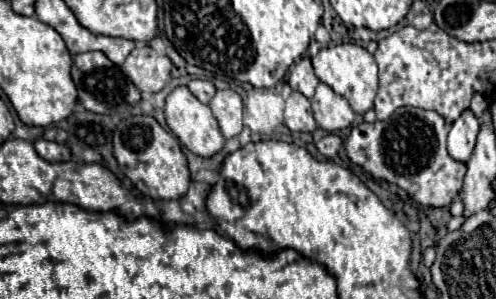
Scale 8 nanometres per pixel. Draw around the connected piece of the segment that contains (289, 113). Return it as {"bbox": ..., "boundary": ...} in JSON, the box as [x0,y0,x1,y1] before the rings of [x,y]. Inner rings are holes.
{"bbox":[283,92,317,132],"boundary":[[[291,92],[287,98],[283,122],[291,132],[313,132],[317,128],[311,114],[311,102],[301,92]]]}

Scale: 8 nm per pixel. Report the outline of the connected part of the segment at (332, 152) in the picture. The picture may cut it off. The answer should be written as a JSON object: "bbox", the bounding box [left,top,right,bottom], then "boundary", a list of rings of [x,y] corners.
{"bbox":[317,134,341,158],"boundary":[[[327,134],[317,142],[317,150],[325,156],[325,158],[335,158],[339,148],[341,148],[341,138],[337,134]]]}

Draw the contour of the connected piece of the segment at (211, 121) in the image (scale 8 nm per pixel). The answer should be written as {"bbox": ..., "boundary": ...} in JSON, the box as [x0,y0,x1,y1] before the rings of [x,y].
{"bbox":[165,86,225,158],"boundary":[[[177,86],[173,88],[173,92],[167,96],[165,100],[165,120],[167,120],[167,126],[171,128],[171,132],[179,138],[179,142],[191,150],[193,154],[199,154],[199,156],[205,156],[205,158],[211,158],[213,154],[217,154],[223,144],[225,144],[225,138],[217,126],[217,120],[213,118],[211,110],[207,104],[199,102],[187,86]]]}

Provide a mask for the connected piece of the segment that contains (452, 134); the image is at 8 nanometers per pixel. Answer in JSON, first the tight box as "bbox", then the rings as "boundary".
{"bbox":[447,110,479,162],"boundary":[[[463,110],[463,114],[451,124],[451,130],[447,136],[447,150],[455,160],[459,162],[469,160],[475,148],[477,130],[479,130],[479,120],[471,110]]]}

